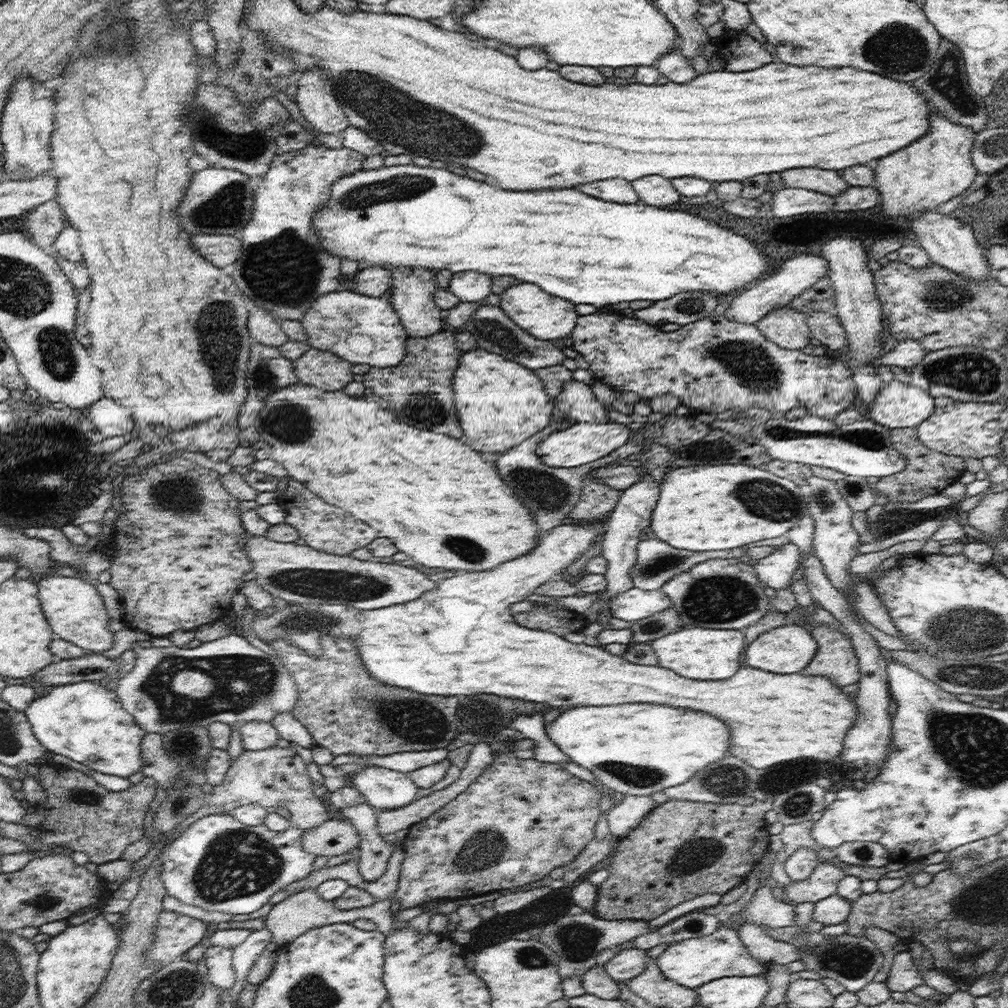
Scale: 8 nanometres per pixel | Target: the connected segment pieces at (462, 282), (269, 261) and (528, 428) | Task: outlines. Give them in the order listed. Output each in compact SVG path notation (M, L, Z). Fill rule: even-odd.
M460 272L454 274L449 289L462 302L479 302L490 294L490 276L480 272Z
M316 142L303 149L274 156L255 191L253 213L239 234L242 252L233 264L231 277L247 301L267 310L278 322L288 319L300 321L318 296L338 288L338 276L342 274L340 260L322 248L312 221L315 212L328 202L332 184L362 169L363 159L363 154L351 148L327 148Z
M483 348L465 352L453 376L464 442L478 452L508 450L552 423L554 405L535 371Z

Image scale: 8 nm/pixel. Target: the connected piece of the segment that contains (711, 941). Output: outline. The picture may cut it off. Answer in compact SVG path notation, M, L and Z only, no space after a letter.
M723 924L708 936L687 939L668 946L667 950L656 958L656 961L658 968L668 980L689 989L697 989L707 982L727 976L763 975L768 969L768 966L758 962L750 955L748 948L744 947L744 942L740 940L739 927Z

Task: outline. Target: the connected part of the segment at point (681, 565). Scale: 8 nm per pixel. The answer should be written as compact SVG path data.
M652 538L652 540L643 540L637 544L637 559L630 569L629 575L632 577L634 587L642 590L658 590L661 586L664 586L666 582L669 582L672 577L684 574L687 570L690 570L690 567L694 564L716 558L728 559L742 556L742 559L745 559L747 549L748 547L730 550L693 552L688 550L676 550L676 548L668 546L666 542L662 542L662 540L658 540L658 538Z

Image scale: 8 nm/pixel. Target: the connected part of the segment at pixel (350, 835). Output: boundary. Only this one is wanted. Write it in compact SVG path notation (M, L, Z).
M328 819L316 828L304 830L301 845L316 857L340 856L358 849L359 834L348 819Z

